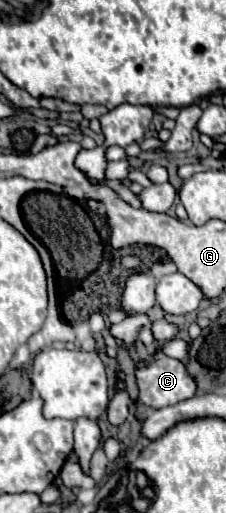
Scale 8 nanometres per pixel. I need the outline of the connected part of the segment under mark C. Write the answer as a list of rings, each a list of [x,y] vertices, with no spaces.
[[[162,348],[154,350],[148,364],[138,364],[134,376],[138,384],[138,402],[154,410],[196,396],[196,380],[188,374],[186,364],[168,358]]]

